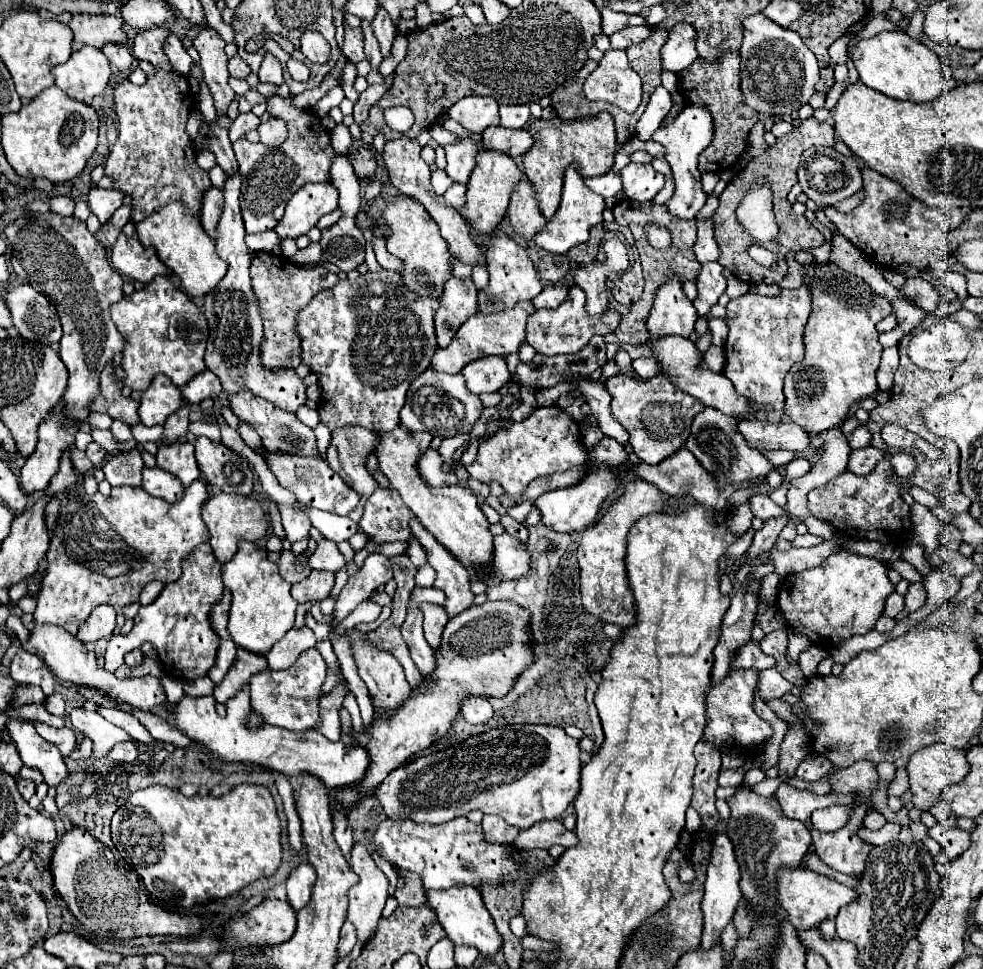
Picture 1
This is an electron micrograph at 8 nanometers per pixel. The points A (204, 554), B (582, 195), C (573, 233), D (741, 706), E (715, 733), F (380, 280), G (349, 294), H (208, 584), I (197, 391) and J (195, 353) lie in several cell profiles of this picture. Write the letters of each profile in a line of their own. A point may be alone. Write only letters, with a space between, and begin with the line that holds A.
A H
B C
D E
F G
I
J

